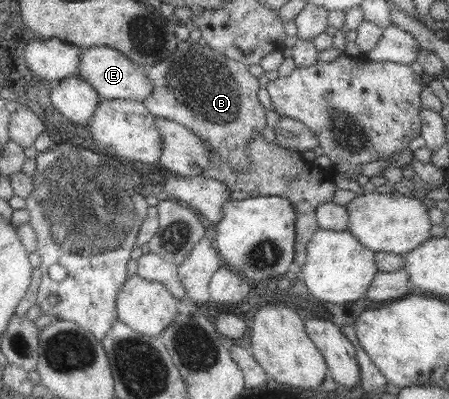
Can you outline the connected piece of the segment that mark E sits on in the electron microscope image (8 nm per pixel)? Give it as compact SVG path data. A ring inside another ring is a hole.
M94 46L81 50L81 63L78 66L78 77L82 77L97 90L102 99L144 100L153 87L151 80L138 64L126 58L126 55L109 46Z

